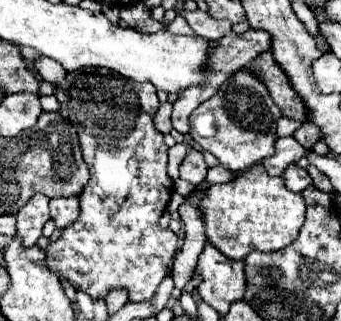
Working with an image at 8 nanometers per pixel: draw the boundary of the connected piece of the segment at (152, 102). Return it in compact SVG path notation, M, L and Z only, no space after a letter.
M46 57L34 61L34 69L44 81L58 87L54 95L62 105L60 113L76 127L84 161L90 169L90 181L80 195L80 217L64 229L58 241L52 241L46 247L48 269L58 277L64 277L74 289L88 293L94 301L104 299L112 289L126 289L128 301L152 299L178 251L176 233L162 231L158 225L172 195L172 179L166 175L168 145L152 121L160 107L156 89L150 87L150 83L130 83L130 79L114 75L114 71L90 69L68 73L58 61Z

